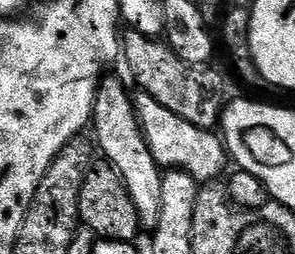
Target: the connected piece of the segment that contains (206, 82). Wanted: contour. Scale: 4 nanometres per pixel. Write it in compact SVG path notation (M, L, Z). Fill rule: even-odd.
M133 29L127 30L124 35L125 59L139 88L164 108L196 127L214 129L219 126L224 110L222 75L213 71L213 66L184 61L170 48L169 43L158 37L142 35Z

